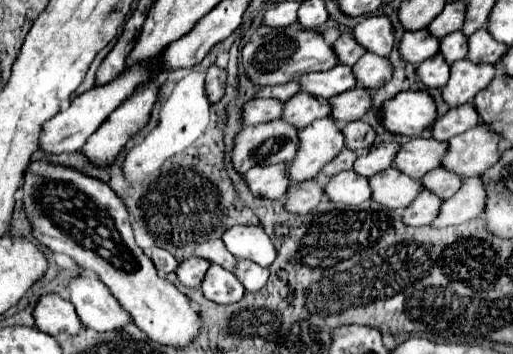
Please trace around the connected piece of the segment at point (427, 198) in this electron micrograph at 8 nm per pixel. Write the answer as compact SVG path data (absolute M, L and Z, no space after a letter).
M423 189L415 197L415 201L403 211L403 221L411 227L431 225L437 219L437 209L441 209L441 203L443 203L443 199L439 195Z

